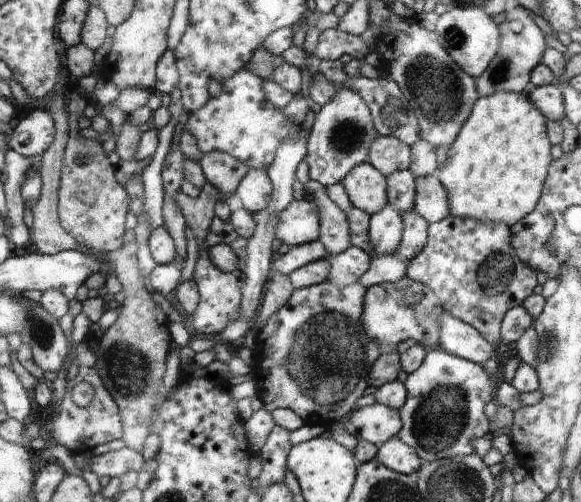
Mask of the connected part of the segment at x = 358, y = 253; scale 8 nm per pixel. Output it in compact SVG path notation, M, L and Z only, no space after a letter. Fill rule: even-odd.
M350 246L337 254L330 257L330 270L327 282L333 282L337 288L349 286L357 282L369 268L371 255L359 247Z

